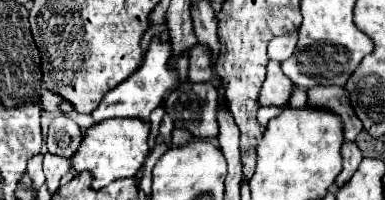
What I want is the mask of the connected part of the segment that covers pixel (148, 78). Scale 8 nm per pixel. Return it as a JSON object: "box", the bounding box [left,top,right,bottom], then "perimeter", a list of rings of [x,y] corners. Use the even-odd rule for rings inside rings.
{"box":[91,39,175,123],"perimeter":[[[153,39],[149,51],[145,53],[145,61],[139,67],[139,71],[133,73],[127,81],[119,83],[115,89],[111,89],[103,97],[99,107],[91,113],[93,121],[101,123],[101,121],[111,119],[111,117],[133,117],[133,119],[149,121],[149,115],[157,109],[163,93],[175,85],[175,73],[171,73],[169,67],[167,67],[169,57],[171,57],[171,45],[169,43],[161,43],[159,39]]]}

